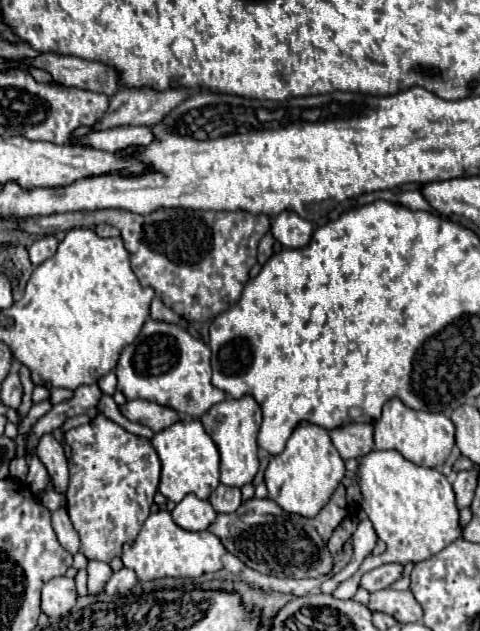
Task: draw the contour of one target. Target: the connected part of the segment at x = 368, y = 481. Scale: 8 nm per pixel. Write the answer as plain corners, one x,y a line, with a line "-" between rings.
374,450
368,456
360,458
358,484
362,488
362,498
364,498
362,508
372,520
378,538
386,544
386,552
380,556
366,558
360,570
352,578
336,586
332,596
342,600
348,600
356,594
360,576
364,572
390,562
396,564
422,562
438,554
442,548
446,548
450,542
462,536
460,510
456,506
454,488
446,480
446,476
436,468
416,466
396,450
386,450
386,452

